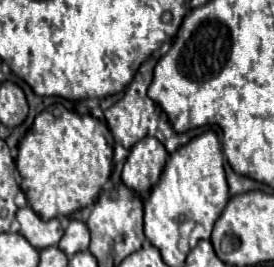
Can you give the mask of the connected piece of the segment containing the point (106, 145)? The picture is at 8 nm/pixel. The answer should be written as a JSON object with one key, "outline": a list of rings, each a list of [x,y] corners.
{"outline":[[[55,104],[47,110],[43,110],[31,128],[31,132],[21,140],[19,144],[19,156],[17,156],[17,170],[21,174],[21,190],[27,196],[29,206],[43,218],[59,218],[59,216],[71,216],[77,210],[83,210],[85,206],[93,204],[100,194],[102,186],[107,182],[113,170],[113,142],[109,128],[93,118],[91,114],[77,114],[69,112],[65,106]]]}

